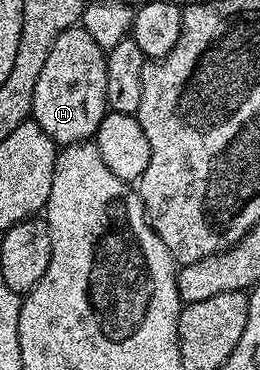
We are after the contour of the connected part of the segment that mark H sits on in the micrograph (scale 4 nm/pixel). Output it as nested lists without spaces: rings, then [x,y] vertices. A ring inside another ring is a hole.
[[[82,26],[65,29],[53,42],[49,58],[45,58],[41,74],[37,74],[37,86],[33,86],[31,116],[56,145],[82,144],[94,137],[101,118],[109,111],[105,98],[106,69],[107,52],[93,42]]]

